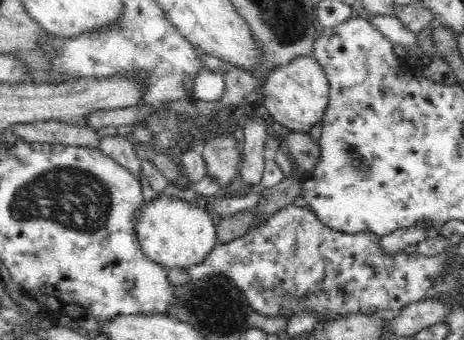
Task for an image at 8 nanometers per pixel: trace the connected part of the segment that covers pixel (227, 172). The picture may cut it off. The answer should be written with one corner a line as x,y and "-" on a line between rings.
219,134
206,140
202,156
205,158
207,174
219,182
221,194
237,177
239,154
237,139
233,134

